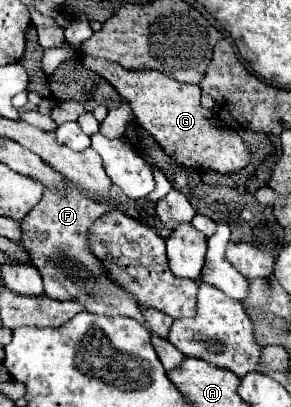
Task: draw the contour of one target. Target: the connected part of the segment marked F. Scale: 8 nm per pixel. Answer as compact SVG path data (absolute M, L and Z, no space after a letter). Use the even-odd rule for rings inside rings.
M67 187L67 195L55 195L55 191L45 191L43 199L23 219L23 227L27 227L27 239L23 239L23 247L31 251L31 261L39 269L45 293L51 299L77 301L95 315L125 315L143 321L141 309L137 307L135 299L107 279L107 275L103 273L103 265L89 253L85 241L89 225L97 217L113 209L115 207L111 205L87 199L87 195L75 191L75 187Z

